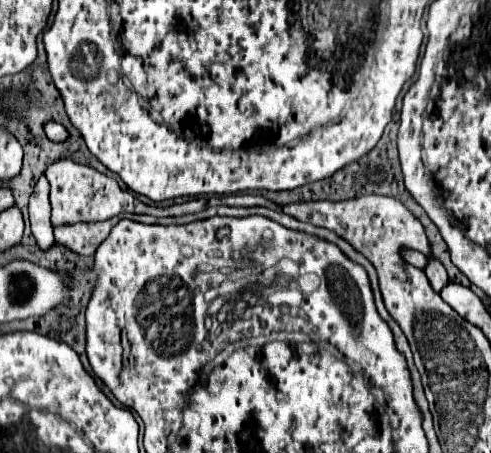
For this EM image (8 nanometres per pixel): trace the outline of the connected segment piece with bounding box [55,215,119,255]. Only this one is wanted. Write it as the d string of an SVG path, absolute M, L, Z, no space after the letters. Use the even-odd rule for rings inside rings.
M119 215L99 223L79 221L73 225L59 225L55 227L55 241L63 243L63 247L71 247L71 251L79 255L95 255L97 247L105 241L109 231L117 223L119 223Z

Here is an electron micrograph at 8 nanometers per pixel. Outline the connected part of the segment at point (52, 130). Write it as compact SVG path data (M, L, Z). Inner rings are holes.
M49 121L45 125L45 135L51 139L51 141L65 141L67 139L67 131L63 125L55 123L55 121Z

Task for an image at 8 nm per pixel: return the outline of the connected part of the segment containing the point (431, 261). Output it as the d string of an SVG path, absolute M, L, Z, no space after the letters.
M429 257L423 271L425 271L431 287L439 293L445 287L445 283L447 283L447 271L445 271L445 267L435 257Z

